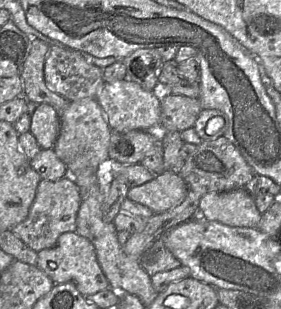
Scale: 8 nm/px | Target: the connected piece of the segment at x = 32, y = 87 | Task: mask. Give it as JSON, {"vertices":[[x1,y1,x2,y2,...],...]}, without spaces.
{"vertices":[[31,38,30,51,20,76,23,82,23,96,29,103,49,104,60,115,69,101,51,90,45,82,44,63,50,46,37,38]]}

